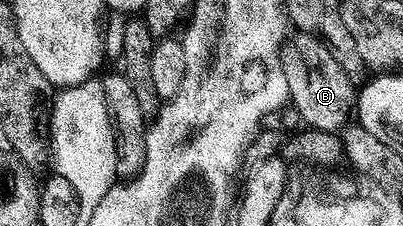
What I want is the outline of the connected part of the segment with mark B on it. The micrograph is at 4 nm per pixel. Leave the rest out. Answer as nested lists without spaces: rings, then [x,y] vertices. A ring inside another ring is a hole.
[[[296,32],[283,42],[279,58],[285,71],[287,96],[290,104],[295,104],[302,124],[320,134],[338,134],[356,112],[357,85],[345,75],[341,63],[333,59],[327,44],[309,33]]]

